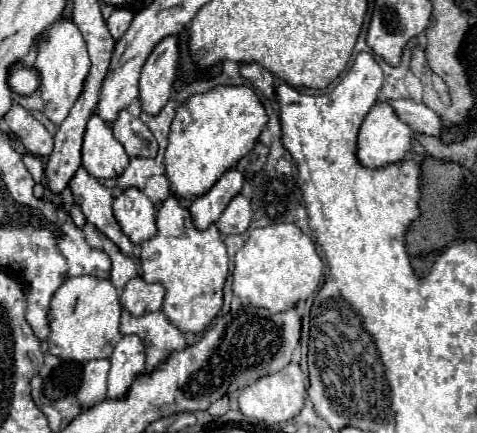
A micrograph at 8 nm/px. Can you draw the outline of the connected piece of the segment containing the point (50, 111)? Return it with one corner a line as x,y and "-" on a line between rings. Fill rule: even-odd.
60,20
52,24
46,34
38,40
36,46
36,70
42,76
42,100
46,102
44,114
58,126
68,116
72,104
82,92
84,78
90,70
90,58
86,52
86,42
80,30
74,26
72,20

